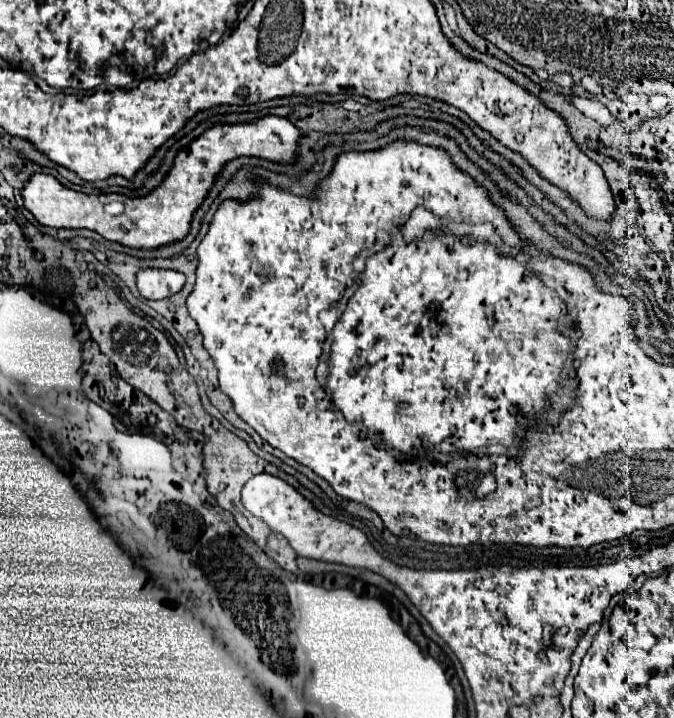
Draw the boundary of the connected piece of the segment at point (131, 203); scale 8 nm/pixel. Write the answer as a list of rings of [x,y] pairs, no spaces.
[[[266,115],[250,123],[218,123],[196,137],[192,147],[180,149],[164,181],[144,197],[126,197],[120,193],[86,195],[82,191],[64,187],[52,175],[34,173],[22,189],[22,199],[24,207],[38,219],[40,225],[56,229],[86,227],[98,231],[108,241],[118,241],[132,249],[154,249],[186,237],[192,213],[210,191],[214,177],[220,173],[226,161],[238,155],[256,155],[270,161],[290,163],[294,161],[298,137],[298,129],[286,117],[278,115]]]

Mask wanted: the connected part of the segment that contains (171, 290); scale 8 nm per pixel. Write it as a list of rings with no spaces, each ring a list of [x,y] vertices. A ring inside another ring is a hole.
[[[144,267],[136,273],[136,285],[146,299],[166,299],[178,293],[186,283],[186,277],[174,269]]]

